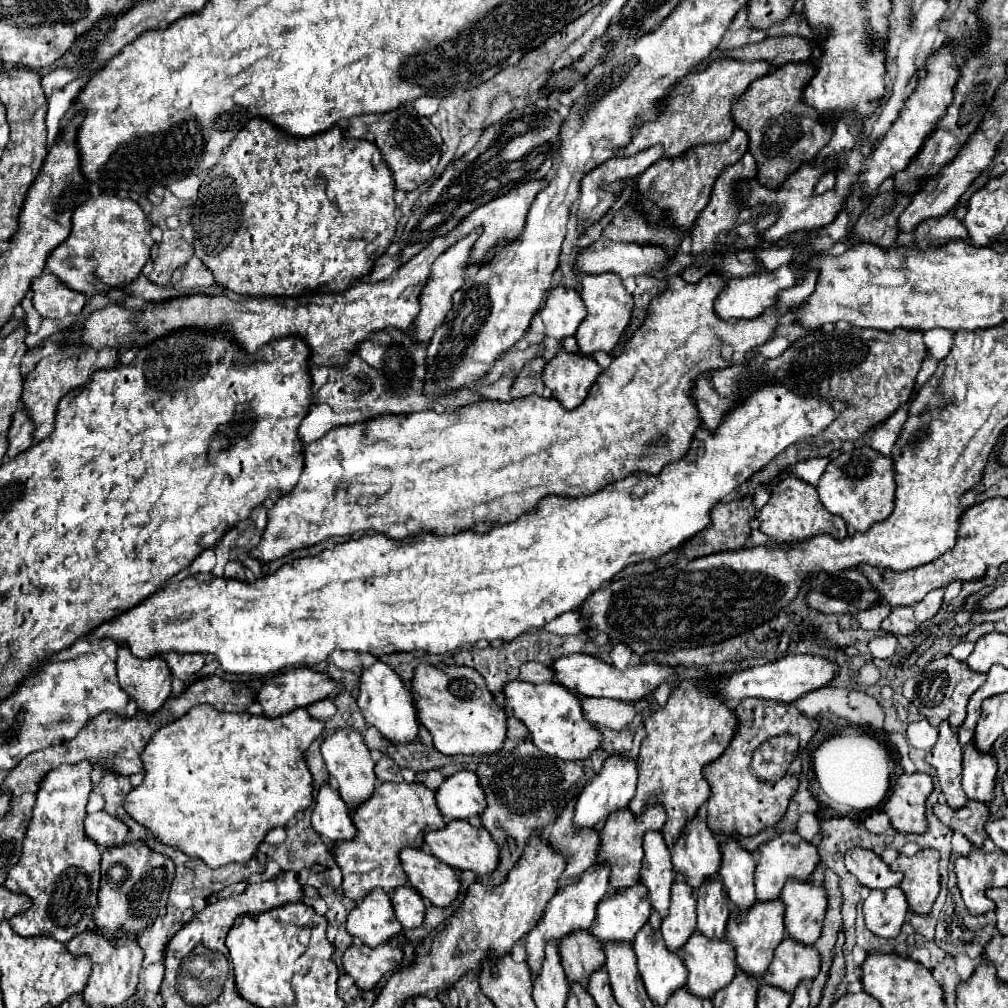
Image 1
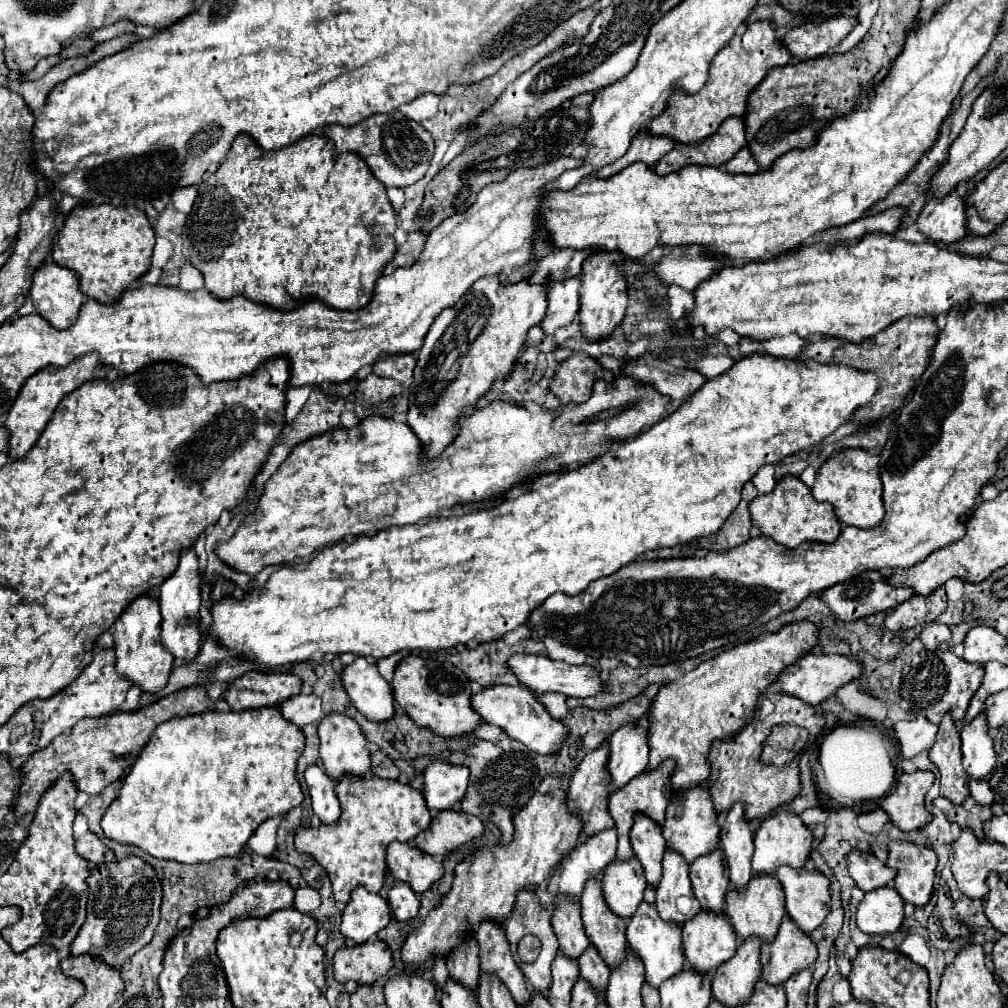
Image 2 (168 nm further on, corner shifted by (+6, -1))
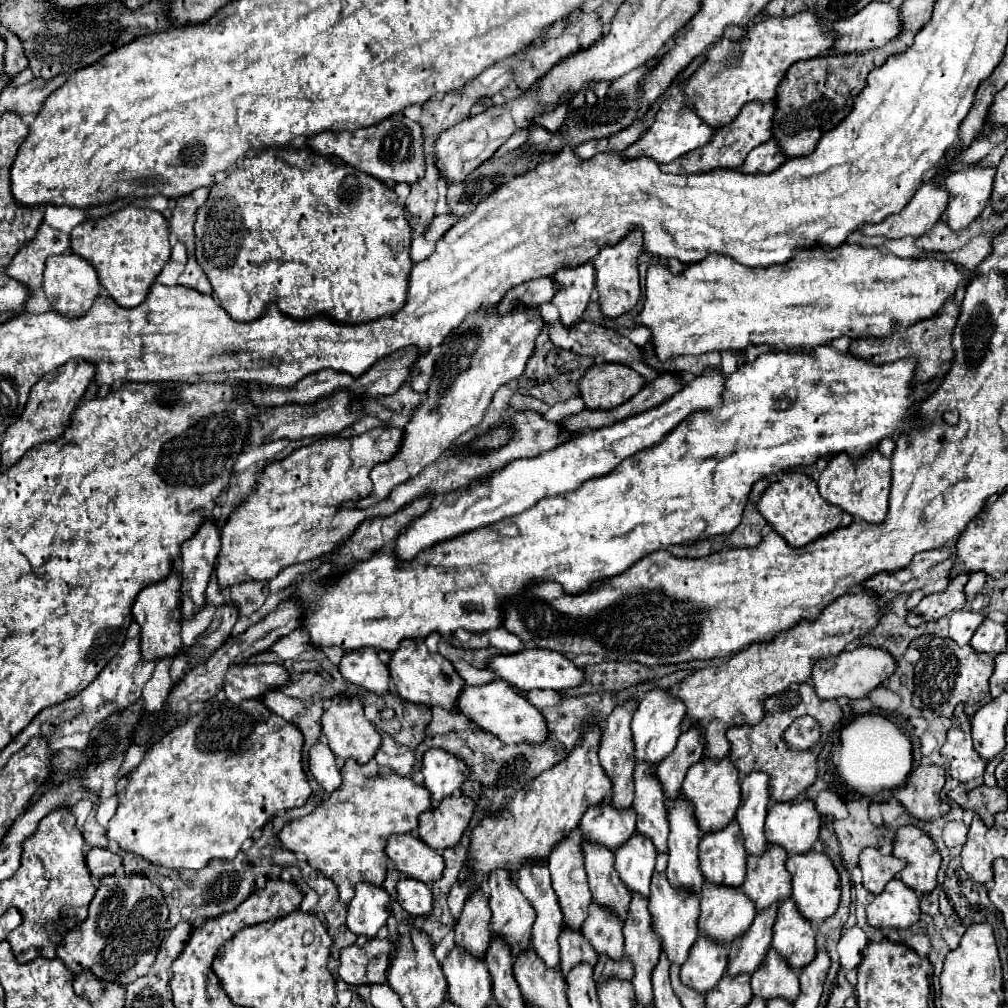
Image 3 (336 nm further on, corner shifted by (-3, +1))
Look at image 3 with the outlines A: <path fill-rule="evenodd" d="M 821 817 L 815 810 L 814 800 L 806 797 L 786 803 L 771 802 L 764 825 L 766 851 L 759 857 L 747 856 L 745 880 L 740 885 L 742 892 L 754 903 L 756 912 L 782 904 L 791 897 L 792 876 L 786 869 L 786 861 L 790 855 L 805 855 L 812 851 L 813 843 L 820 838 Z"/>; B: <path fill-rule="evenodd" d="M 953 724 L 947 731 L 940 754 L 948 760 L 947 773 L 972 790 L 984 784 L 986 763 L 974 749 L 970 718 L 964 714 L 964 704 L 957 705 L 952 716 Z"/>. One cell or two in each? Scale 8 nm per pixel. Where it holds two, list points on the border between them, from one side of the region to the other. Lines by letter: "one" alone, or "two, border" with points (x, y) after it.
A: two, border (766, 844), (780, 846), (788, 855)
B: one

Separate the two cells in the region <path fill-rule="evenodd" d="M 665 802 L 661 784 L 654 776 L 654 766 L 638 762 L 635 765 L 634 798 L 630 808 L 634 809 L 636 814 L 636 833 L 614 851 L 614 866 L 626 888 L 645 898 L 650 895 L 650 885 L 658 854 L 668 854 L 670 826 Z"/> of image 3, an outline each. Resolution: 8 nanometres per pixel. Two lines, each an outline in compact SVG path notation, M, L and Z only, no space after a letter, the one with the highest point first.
M638 762L634 772L634 798L630 809L636 814L636 832L651 839L657 854L668 854L668 838L670 826L668 823L665 794L657 777L654 776L654 766Z
M636 832L614 851L614 856L615 870L626 888L648 898L658 857L651 839Z

